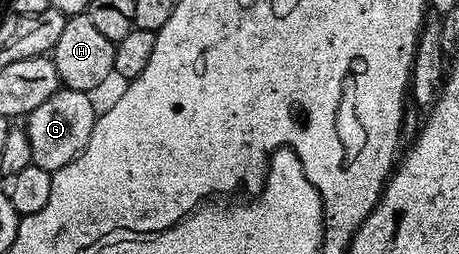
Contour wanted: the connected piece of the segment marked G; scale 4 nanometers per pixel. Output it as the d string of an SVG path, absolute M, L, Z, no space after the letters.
M61 87L54 95L50 95L50 99L46 99L46 103L42 103L42 107L28 114L26 132L30 139L32 164L54 174L83 151L94 131L98 116L98 109L92 106L92 99L82 91Z

